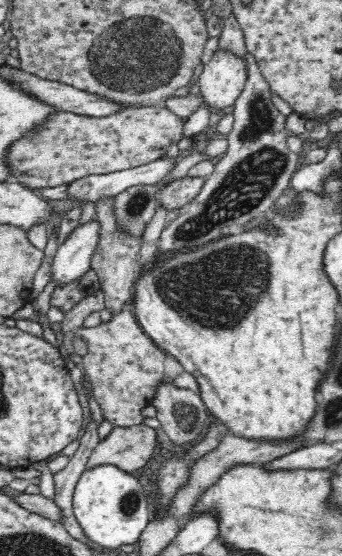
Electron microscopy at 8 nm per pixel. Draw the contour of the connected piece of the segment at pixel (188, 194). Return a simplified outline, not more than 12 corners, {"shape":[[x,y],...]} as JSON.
{"shape":[[205,177],[174,180],[160,189],[160,204],[172,214],[190,203]]}

